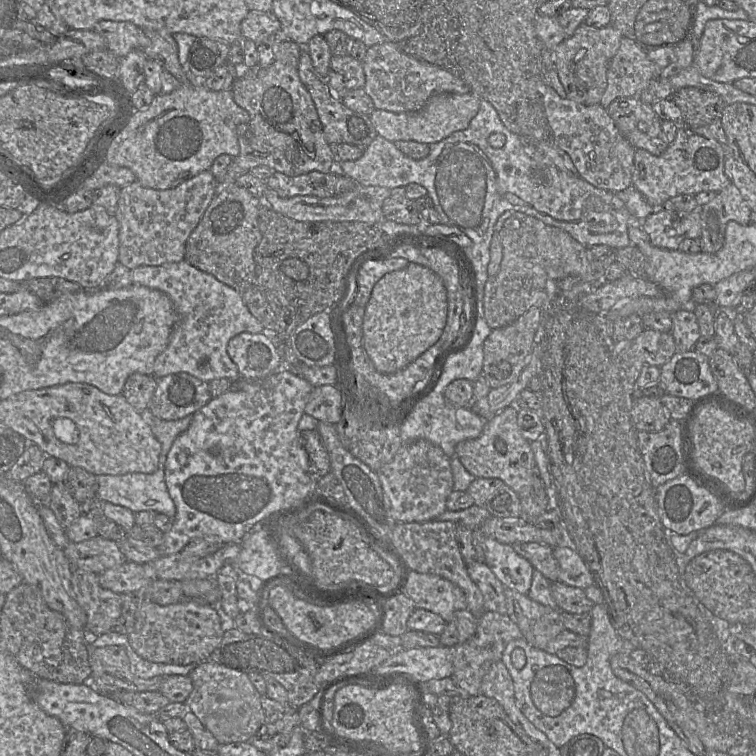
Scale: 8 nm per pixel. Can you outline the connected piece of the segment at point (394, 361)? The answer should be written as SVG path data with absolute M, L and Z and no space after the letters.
M417 263L389 272L374 285L364 309L364 348L377 371L395 373L434 345L447 322L448 299L444 283L431 269Z

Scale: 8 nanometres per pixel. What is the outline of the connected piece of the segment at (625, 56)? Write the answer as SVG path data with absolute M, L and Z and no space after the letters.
M623 36L618 51L608 65L607 87L599 105L607 109L617 98L639 98L641 92L657 77L659 77L659 69L656 64L648 58L647 52L635 41Z

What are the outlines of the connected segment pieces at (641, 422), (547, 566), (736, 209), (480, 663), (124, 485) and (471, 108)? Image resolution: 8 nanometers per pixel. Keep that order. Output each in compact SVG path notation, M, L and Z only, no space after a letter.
M642 397L633 402L631 417L636 429L646 432L660 432L671 420L660 398L655 397Z
M527 542L512 544L514 551L528 560L548 581L556 582L559 565L553 554L553 548L547 544Z
M731 183L698 209L701 220L701 251L708 254L716 253L722 248L728 222L750 224L752 211L739 190Z
M484 611L477 616L475 634L467 641L449 647L450 659L453 664L453 673L450 677L462 691L461 697L471 697L480 694L483 677L487 674L493 663L501 660L506 645L510 641L522 637L520 629L507 614Z
M164 465L151 474L98 475L97 496L133 513L152 511L175 518L176 506L165 482Z
M436 93L419 111L395 113L375 108L370 119L377 134L391 142L405 140L433 144L453 132L465 130L478 113L480 104L481 99L474 93Z

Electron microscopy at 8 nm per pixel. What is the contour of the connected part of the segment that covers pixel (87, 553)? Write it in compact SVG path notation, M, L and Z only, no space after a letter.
M98 535L79 543L70 542L64 553L73 569L82 569L98 575L127 561L115 541Z

